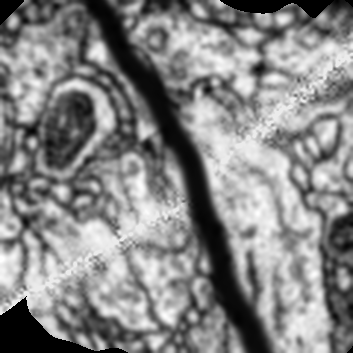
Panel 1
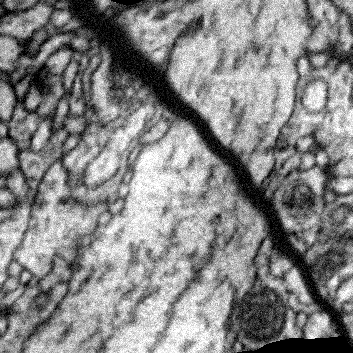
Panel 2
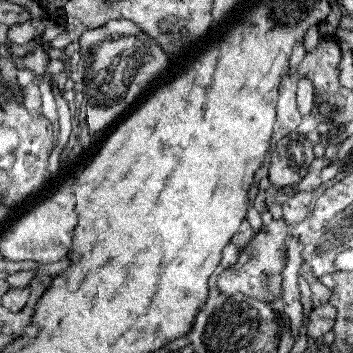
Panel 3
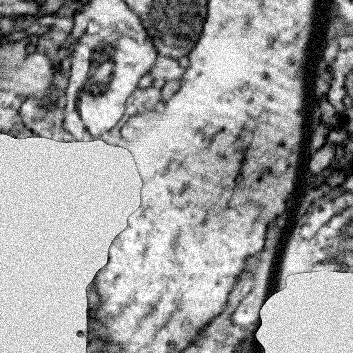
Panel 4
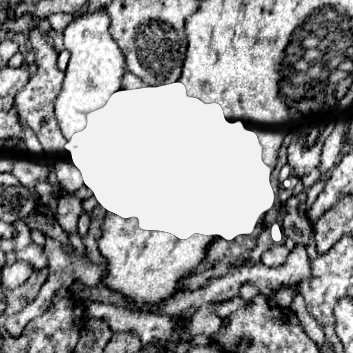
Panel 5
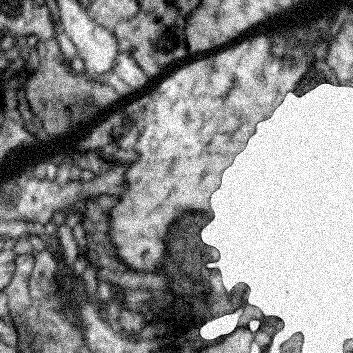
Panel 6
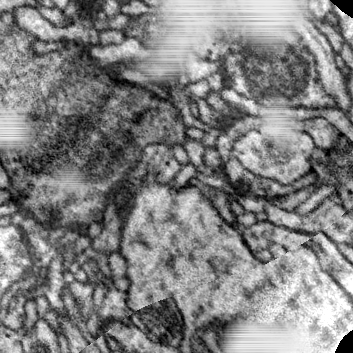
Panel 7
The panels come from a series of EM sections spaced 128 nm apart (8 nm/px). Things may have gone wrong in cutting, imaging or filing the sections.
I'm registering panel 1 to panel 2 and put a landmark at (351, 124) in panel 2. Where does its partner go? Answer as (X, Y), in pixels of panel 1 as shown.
(211, 36)

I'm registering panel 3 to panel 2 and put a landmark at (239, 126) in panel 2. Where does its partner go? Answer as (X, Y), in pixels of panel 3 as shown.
(228, 94)

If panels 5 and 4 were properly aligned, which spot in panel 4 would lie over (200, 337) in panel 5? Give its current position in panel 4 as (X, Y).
(219, 345)

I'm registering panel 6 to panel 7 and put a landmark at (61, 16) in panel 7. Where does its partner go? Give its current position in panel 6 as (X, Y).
(85, 341)

